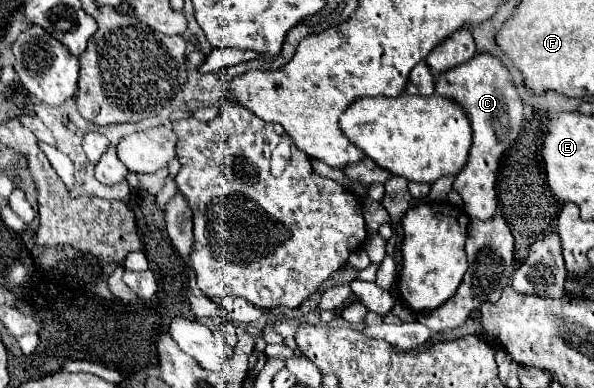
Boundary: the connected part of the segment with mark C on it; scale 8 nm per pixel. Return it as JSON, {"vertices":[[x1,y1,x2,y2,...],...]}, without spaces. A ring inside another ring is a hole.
{"vertices":[[477,53,469,63,453,67,435,79,435,93,441,97,455,99,467,109,473,127,473,145,469,151,469,161,463,171,457,173,453,181,453,191,457,191,465,203,465,211,477,219,489,219,497,209,495,179,501,155,519,137,523,125,523,101,517,87,509,75,509,69,491,53]]}

